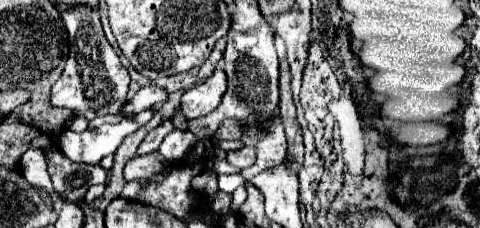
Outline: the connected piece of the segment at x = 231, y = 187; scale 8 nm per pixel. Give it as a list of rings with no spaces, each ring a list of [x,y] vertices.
[[[221,174],[218,175],[218,187],[220,191],[232,194],[245,180],[240,174]]]

